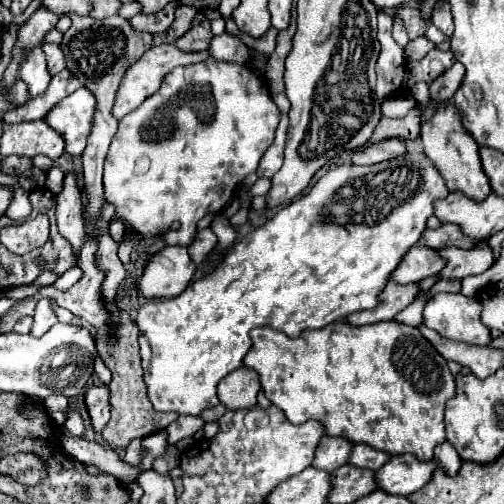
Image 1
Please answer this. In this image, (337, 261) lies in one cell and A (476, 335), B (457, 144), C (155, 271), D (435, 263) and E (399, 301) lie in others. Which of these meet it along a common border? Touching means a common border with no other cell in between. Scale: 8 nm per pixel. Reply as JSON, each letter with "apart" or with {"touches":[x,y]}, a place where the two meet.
{"A":"apart","B":{"touches":[436,169]},"C":{"touches":[171,297]},"D":{"touches":[400,260]},"E":{"touches":[367,309]}}

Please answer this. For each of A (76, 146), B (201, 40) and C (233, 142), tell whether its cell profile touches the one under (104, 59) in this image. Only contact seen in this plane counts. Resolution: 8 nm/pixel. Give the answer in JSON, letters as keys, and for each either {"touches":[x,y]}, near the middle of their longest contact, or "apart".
{"A":{"touches":[92,117]},"B":"apart","C":{"touches":[104,163]}}

